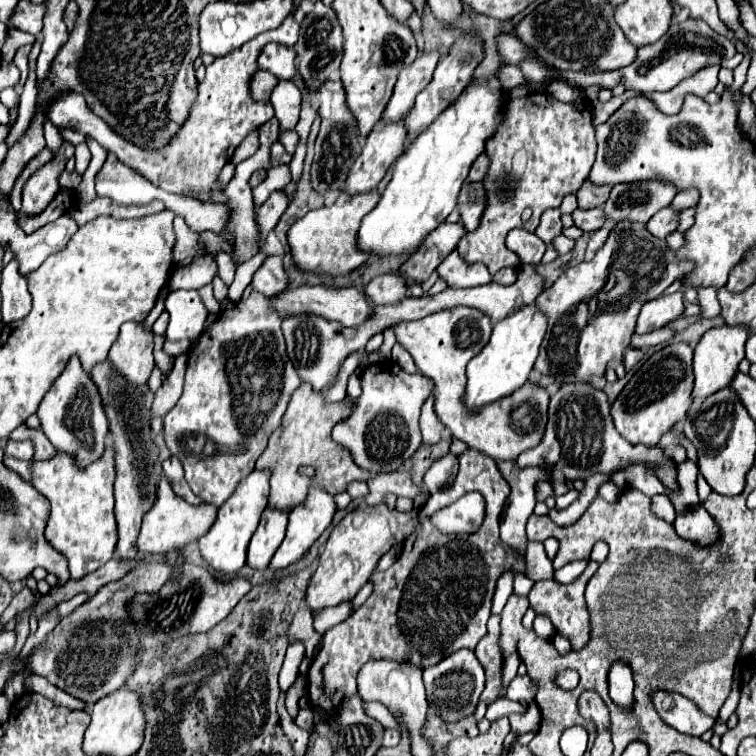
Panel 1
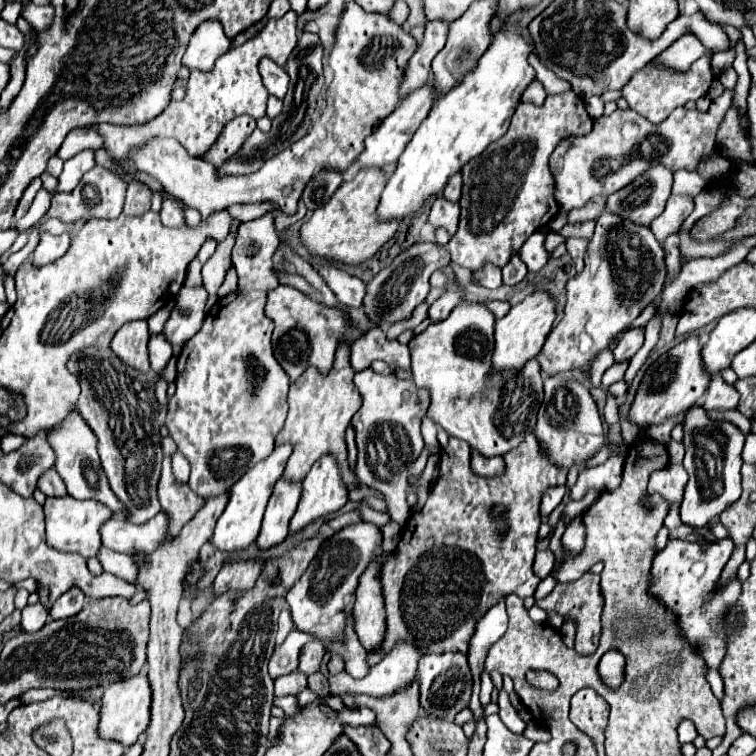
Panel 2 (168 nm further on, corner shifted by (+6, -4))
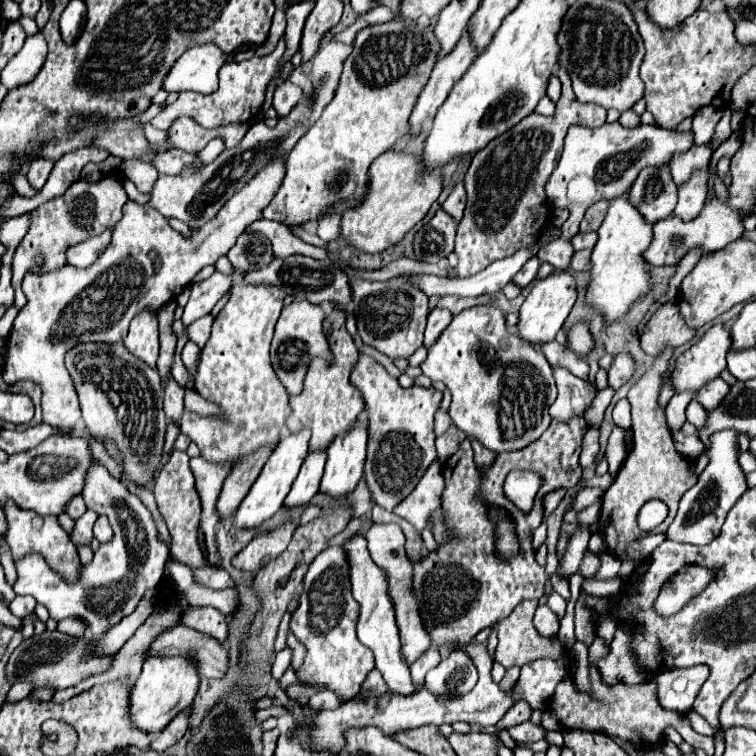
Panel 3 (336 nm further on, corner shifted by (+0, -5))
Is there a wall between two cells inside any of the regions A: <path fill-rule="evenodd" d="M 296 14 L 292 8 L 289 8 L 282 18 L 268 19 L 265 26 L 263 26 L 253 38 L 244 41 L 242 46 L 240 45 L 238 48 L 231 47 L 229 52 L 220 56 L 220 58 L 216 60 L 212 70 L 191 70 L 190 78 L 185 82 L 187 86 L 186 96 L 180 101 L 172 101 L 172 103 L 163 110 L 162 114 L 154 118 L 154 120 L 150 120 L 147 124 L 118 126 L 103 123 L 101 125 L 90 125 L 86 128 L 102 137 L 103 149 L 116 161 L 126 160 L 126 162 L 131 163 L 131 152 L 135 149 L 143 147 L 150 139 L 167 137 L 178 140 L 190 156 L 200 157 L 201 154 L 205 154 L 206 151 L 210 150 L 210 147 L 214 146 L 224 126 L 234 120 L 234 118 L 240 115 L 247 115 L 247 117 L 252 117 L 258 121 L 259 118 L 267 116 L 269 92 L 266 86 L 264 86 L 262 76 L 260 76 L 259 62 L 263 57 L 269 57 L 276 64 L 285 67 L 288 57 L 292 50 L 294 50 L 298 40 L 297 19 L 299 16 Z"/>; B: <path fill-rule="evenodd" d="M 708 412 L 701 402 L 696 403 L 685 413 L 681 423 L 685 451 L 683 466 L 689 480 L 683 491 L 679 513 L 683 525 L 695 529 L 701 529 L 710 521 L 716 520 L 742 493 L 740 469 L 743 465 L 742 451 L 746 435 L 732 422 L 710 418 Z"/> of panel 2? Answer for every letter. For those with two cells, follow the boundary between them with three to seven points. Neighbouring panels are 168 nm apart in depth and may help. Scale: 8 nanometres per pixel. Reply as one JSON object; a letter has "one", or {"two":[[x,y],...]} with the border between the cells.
{"A":"one","B":"one"}

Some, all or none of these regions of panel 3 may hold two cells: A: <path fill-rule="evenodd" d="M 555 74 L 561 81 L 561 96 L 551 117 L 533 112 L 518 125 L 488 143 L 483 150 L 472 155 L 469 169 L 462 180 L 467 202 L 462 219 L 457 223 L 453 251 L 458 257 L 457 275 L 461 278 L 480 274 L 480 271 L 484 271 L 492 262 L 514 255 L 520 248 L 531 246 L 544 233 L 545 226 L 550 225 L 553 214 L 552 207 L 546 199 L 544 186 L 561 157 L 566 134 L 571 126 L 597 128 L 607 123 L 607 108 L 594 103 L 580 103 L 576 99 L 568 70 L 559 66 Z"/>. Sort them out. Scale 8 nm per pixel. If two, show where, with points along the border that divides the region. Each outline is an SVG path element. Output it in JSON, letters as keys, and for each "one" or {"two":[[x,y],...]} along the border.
{"A":"one"}

